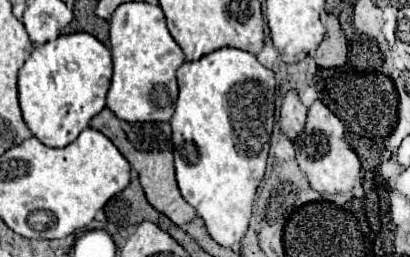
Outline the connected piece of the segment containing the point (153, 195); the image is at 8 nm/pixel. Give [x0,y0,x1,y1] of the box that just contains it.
[91,107,197,227]

